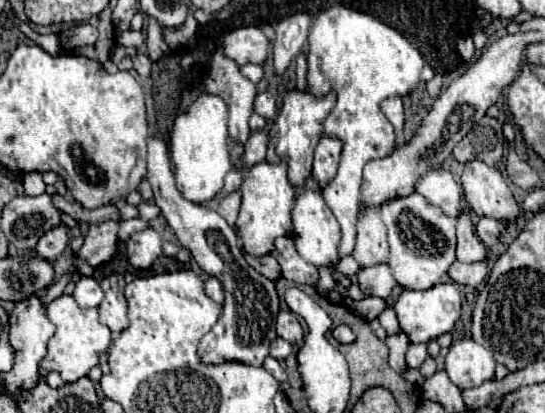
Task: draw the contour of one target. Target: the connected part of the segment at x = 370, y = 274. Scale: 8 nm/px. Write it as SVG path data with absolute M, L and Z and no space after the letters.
M389 263L361 267L357 277L359 277L361 291L365 291L367 295L373 295L373 297L381 297L381 299L387 299L391 295L393 287L397 285L393 279L393 271L391 271Z

